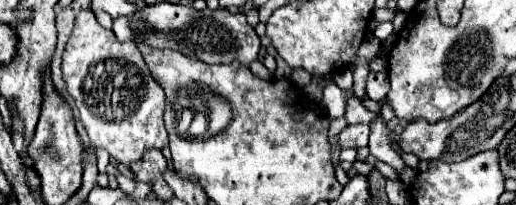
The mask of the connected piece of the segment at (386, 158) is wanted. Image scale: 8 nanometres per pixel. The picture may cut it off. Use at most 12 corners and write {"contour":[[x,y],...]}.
{"contour":[[382,117],[370,125],[370,155],[400,175],[406,165],[388,141]]}

